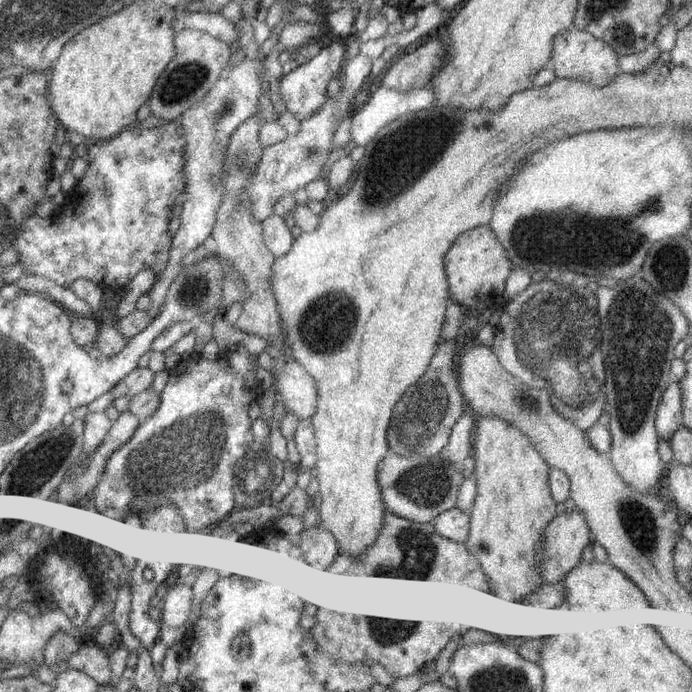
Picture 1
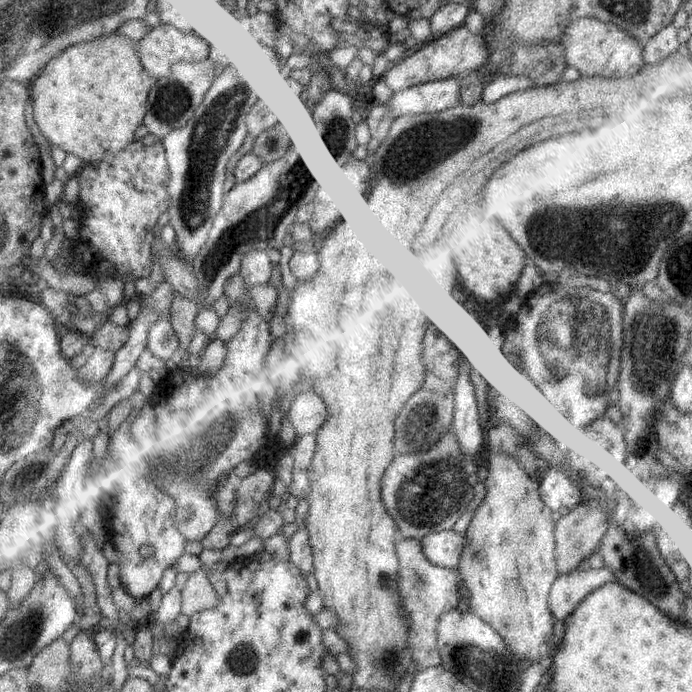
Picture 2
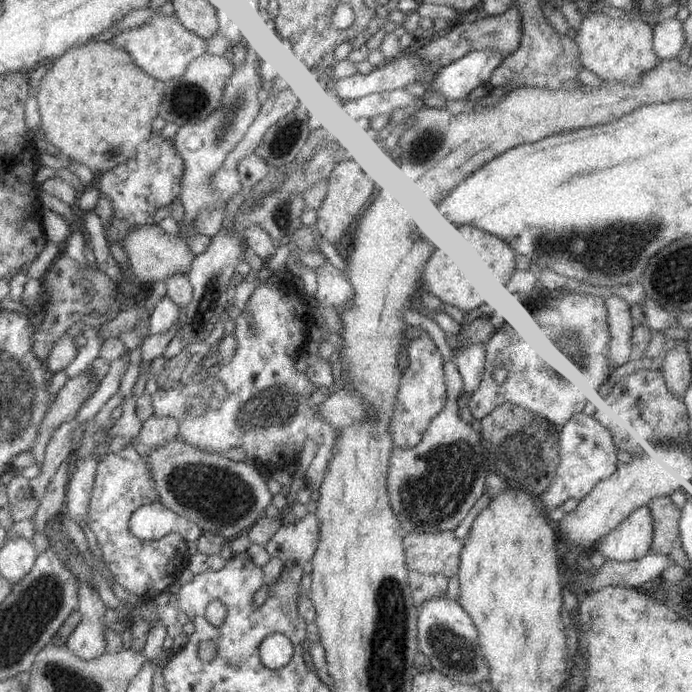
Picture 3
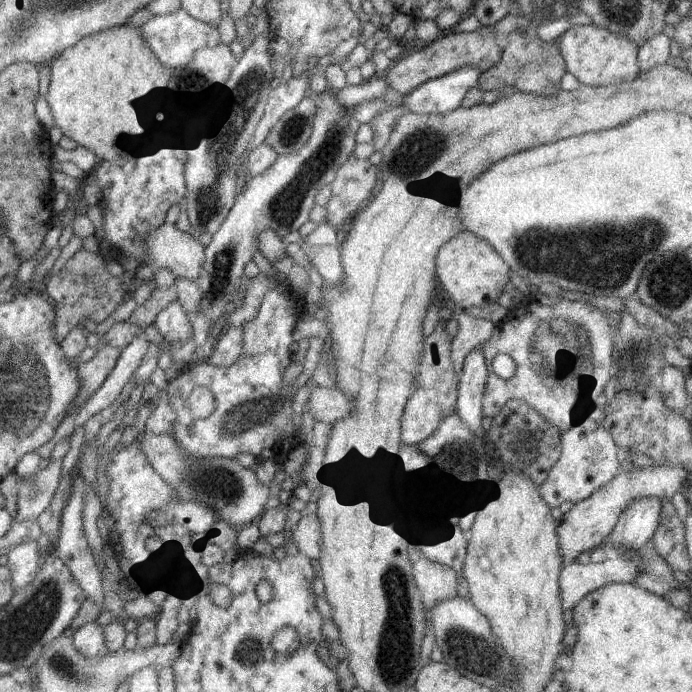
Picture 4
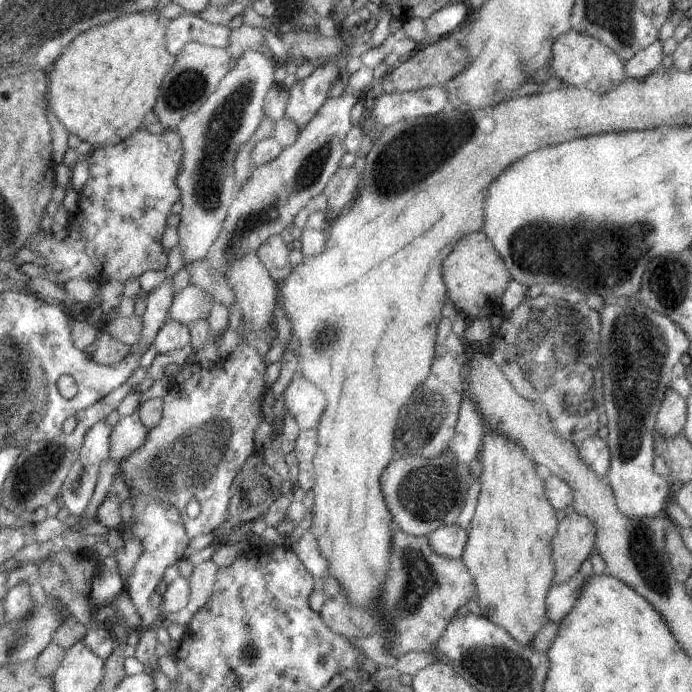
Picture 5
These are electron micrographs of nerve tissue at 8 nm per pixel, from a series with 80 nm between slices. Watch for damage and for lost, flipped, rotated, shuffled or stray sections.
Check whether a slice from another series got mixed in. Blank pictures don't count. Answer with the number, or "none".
none

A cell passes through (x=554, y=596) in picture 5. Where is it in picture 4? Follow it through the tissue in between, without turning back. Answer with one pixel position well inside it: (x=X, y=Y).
(x=575, y=581)

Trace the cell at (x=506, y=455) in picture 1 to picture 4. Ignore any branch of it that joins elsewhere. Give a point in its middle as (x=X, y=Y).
(x=512, y=565)

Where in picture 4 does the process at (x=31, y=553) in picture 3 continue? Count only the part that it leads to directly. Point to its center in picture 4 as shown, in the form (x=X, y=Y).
(x=25, y=562)

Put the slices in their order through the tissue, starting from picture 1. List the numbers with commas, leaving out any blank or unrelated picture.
1, 5, 2, 4, 3

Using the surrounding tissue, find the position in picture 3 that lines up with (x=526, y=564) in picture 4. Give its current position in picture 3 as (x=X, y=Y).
(x=520, y=570)

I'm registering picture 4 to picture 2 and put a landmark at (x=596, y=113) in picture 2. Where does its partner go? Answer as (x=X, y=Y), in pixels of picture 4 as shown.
(x=586, y=121)

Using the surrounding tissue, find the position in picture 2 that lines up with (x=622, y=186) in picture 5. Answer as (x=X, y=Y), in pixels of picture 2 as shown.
(x=643, y=168)

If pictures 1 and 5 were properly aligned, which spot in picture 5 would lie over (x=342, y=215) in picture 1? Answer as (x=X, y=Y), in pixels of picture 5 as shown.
(x=340, y=229)

